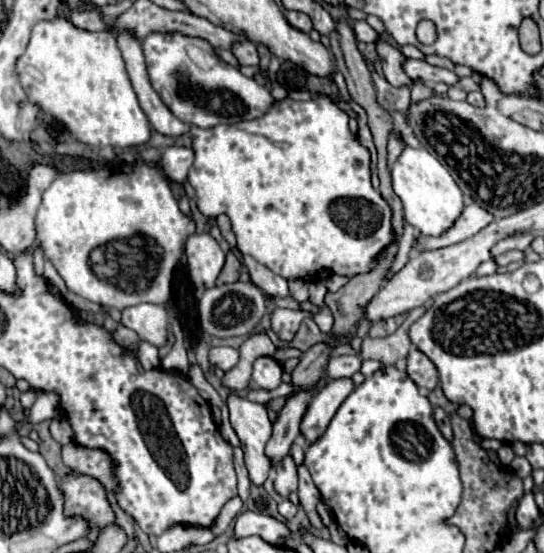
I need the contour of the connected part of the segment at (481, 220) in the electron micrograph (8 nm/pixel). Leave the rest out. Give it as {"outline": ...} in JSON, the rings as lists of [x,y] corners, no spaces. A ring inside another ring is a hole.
{"outline":[[[471,203],[465,207],[465,213],[457,219],[457,225],[453,225],[453,229],[449,229],[449,233],[443,233],[441,237],[423,237],[419,235],[419,247],[421,249],[439,249],[439,247],[447,247],[459,241],[465,241],[469,237],[473,237],[475,233],[479,233],[483,227],[487,227],[495,217],[485,211],[481,205]]]}

